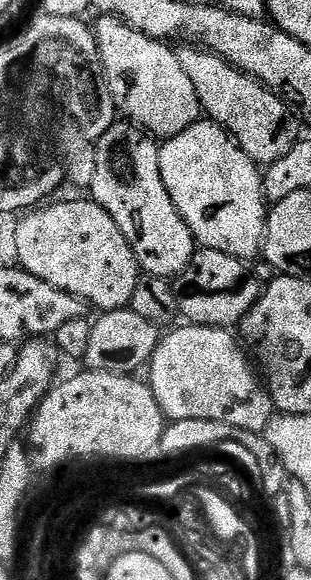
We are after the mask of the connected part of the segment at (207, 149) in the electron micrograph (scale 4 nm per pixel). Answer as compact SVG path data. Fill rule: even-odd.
M201 119L186 127L186 131L167 138L160 145L160 170L162 183L166 183L170 199L174 199L182 219L196 236L197 246L222 251L245 263L252 263L255 257L261 256L266 224L266 198L262 173L256 162L240 150L240 146L221 125L217 125L211 119Z

